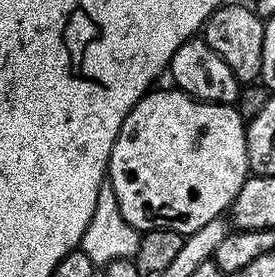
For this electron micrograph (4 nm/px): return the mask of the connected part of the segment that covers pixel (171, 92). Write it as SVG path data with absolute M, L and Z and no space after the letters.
M158 87L156 90L150 90L142 96L140 102L127 114L127 118L115 138L115 146L109 155L107 182L115 190L115 198L119 198L119 210L123 210L123 218L127 218L127 222L131 222L131 226L135 226L140 233L167 230L188 234L199 230L199 226L207 226L207 222L216 220L222 214L230 211L233 199L239 194L243 182L248 180L251 175L249 159L247 158L247 138L245 137L246 117L241 117L236 112L238 109L234 105L208 104L205 100L194 100L193 97L186 94L186 92L178 90L176 87L168 87L161 89Z

